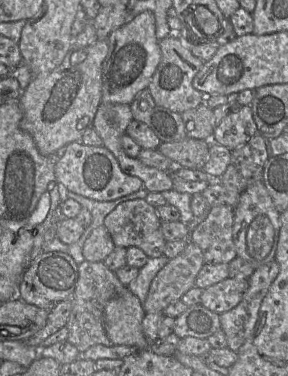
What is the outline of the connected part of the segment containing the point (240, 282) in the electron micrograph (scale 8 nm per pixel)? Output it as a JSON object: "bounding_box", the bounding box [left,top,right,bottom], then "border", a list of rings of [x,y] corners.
{"bounding_box":[201,277,249,315],"border":[[[228,277],[203,289],[201,304],[220,315],[233,309],[241,302],[248,286],[249,279]]]}

